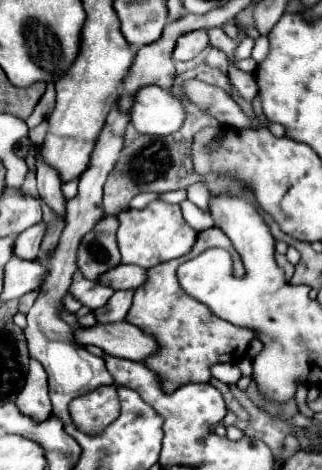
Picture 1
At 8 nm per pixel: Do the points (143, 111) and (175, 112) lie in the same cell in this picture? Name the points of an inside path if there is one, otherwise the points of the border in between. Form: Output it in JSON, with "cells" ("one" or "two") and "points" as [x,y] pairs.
{"cells":"one","points":[[159,112]]}

